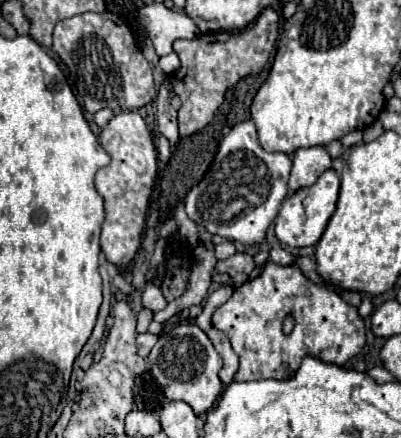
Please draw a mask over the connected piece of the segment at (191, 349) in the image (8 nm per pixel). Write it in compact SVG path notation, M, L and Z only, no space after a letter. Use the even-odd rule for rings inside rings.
M176 324L166 328L160 336L156 346L150 352L152 360L152 376L162 386L168 400L182 400L192 406L194 414L208 412L222 392L222 382L218 372L222 368L222 358L208 340L208 336L196 324Z

